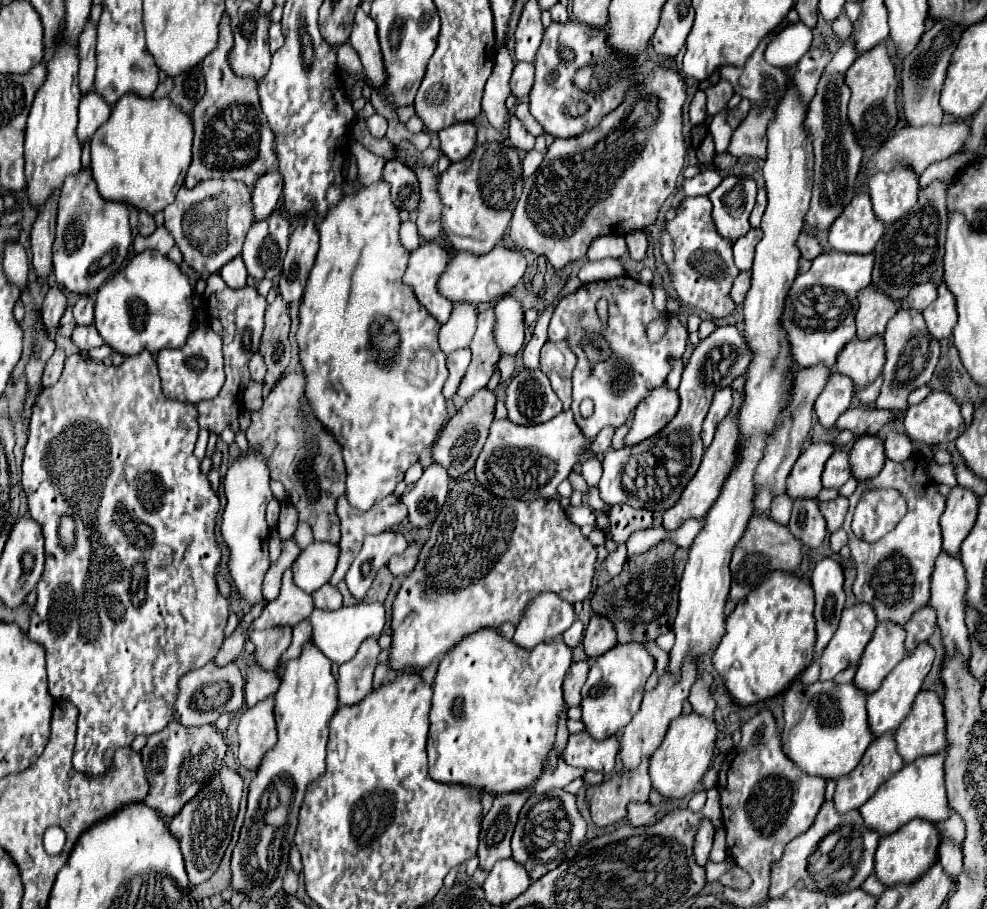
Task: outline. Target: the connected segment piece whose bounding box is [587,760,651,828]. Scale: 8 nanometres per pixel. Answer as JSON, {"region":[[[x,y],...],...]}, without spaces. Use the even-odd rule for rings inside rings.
{"region":[[[643,760],[641,766],[629,774],[615,774],[599,786],[587,790],[591,820],[595,826],[605,828],[627,816],[629,802],[645,802],[649,798],[651,780],[647,774],[649,762]]]}

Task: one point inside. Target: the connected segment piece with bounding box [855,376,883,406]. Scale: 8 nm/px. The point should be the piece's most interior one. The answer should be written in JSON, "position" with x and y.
{"position":[867,396]}

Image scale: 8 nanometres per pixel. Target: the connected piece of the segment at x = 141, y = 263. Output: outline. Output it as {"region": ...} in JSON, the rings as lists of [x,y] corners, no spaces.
{"region":[[[145,250],[131,258],[117,276],[101,286],[95,298],[93,324],[105,344],[123,356],[129,356],[141,350],[157,354],[161,348],[181,348],[191,332],[193,318],[193,290],[187,276],[167,256]]]}

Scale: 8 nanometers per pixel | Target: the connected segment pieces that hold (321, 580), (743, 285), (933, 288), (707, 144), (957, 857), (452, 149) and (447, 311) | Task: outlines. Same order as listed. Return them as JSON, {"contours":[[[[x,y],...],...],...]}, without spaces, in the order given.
{"contours":[[[[313,542],[309,544],[299,558],[293,562],[293,582],[303,590],[303,592],[315,592],[323,584],[329,582],[337,560],[339,560],[341,548],[337,544],[329,542]]],[[[741,272],[741,274],[735,278],[733,288],[731,288],[731,298],[733,298],[733,302],[735,302],[735,304],[741,304],[741,302],[745,300],[749,288],[751,288],[751,272]]],[[[929,280],[925,284],[917,284],[917,288],[913,288],[913,292],[909,292],[909,296],[903,300],[903,306],[915,308],[915,310],[925,310],[935,298],[937,298],[937,284],[933,280]]],[[[707,133],[702,144],[696,150],[696,156],[700,164],[709,164],[713,161],[715,153],[713,138]]],[[[946,841],[939,846],[939,862],[943,864],[945,872],[949,876],[957,876],[964,871],[962,849],[957,847],[953,841]]],[[[453,124],[439,132],[441,152],[451,158],[451,162],[465,158],[475,146],[475,126],[473,124]]],[[[425,242],[411,252],[409,268],[403,276],[403,282],[409,284],[421,302],[421,306],[435,318],[439,324],[445,324],[451,316],[453,304],[437,292],[437,280],[449,264],[449,254],[435,242]]]]}

